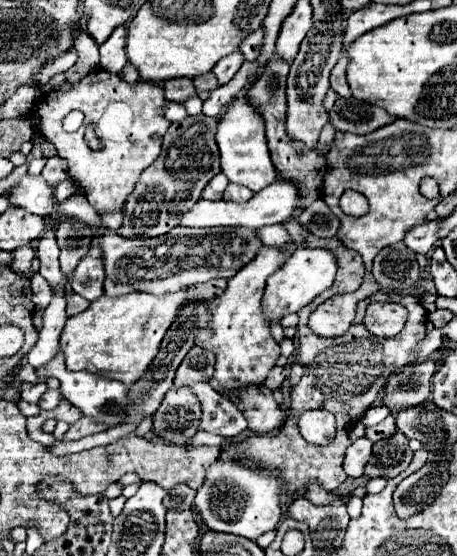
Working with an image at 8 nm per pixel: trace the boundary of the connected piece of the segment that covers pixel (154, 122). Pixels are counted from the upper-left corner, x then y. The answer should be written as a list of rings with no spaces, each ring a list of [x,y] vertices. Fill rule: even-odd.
[[[99,68],[99,70],[89,72],[85,78],[81,78],[73,88],[55,90],[55,92],[49,92],[47,96],[43,96],[43,100],[37,104],[37,108],[33,108],[31,120],[37,122],[37,132],[41,136],[45,136],[47,140],[51,140],[57,146],[57,154],[63,160],[67,160],[69,176],[87,190],[89,204],[95,210],[119,210],[125,204],[127,196],[133,192],[141,172],[147,166],[151,166],[161,152],[163,134],[171,126],[169,120],[165,120],[165,116],[163,116],[165,102],[167,100],[163,96],[163,88],[159,84],[141,82],[141,80],[135,84],[127,84],[119,74],[111,74],[111,72]],[[71,110],[81,110],[85,114],[85,124],[73,134],[65,132],[61,126],[61,118],[65,118]],[[89,122],[93,122],[97,126],[97,136],[103,142],[103,150],[99,150],[99,152],[93,152],[83,140],[83,130]]]

